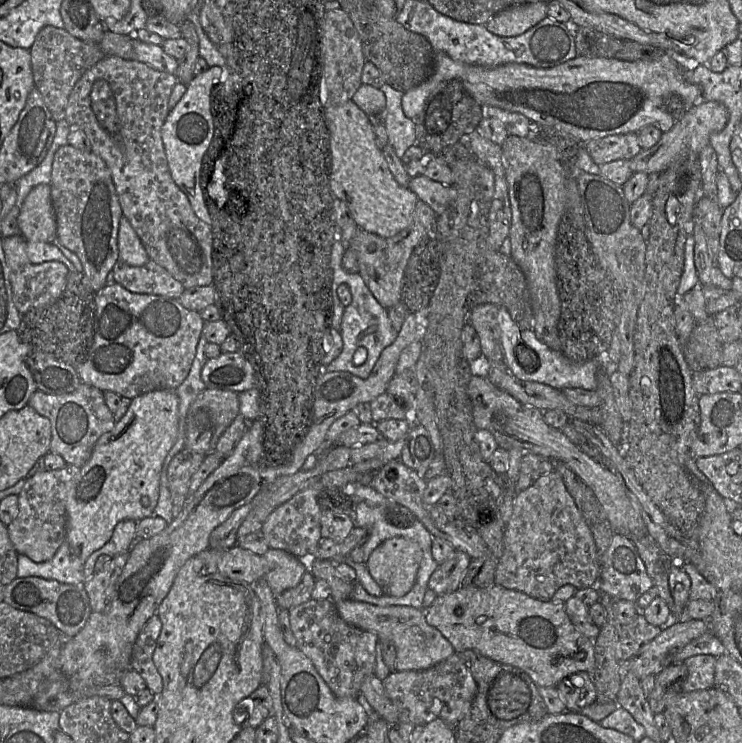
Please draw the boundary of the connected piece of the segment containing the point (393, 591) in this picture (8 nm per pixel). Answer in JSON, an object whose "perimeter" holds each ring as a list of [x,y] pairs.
{"perimeter":[[[394,537],[375,548],[365,565],[385,595],[402,597],[413,588],[422,557],[417,542]]]}

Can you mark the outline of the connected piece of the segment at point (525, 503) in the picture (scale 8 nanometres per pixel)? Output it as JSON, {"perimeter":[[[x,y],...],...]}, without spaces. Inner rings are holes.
{"perimeter":[[[555,469],[540,475],[514,498],[512,514],[504,529],[503,553],[497,561],[495,585],[548,601],[565,584],[571,584],[577,589],[595,587],[600,573],[601,558],[598,558],[592,532],[568,492],[562,476]]]}

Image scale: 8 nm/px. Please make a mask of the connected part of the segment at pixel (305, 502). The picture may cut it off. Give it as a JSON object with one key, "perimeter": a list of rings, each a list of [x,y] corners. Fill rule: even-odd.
{"perimeter":[[[307,489],[297,493],[290,500],[276,508],[263,523],[261,531],[264,533],[270,549],[284,550],[300,559],[310,559],[318,547],[321,535],[322,509],[318,505],[318,495],[326,489]]]}

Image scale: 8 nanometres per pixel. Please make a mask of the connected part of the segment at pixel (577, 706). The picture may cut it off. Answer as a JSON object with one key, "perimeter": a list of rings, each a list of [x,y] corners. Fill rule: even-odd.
{"perimeter":[[[584,671],[563,678],[557,689],[569,711],[580,712],[596,701],[596,688],[592,674]]]}

